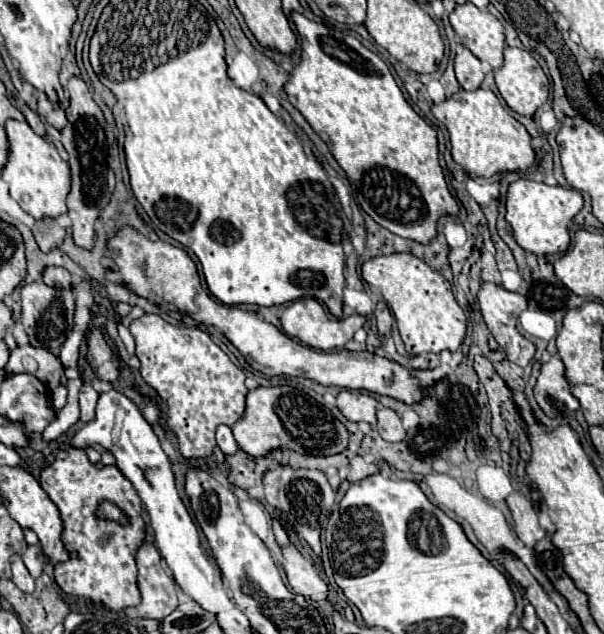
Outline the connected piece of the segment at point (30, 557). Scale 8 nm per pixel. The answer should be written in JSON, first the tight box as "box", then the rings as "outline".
{"box":[22,545,44,579],"outline":[[[30,545],[26,549],[26,553],[22,555],[22,559],[24,559],[24,563],[26,563],[26,567],[28,567],[28,571],[30,571],[30,575],[34,579],[42,575],[42,571],[44,571],[44,555],[42,555],[42,549],[38,545]]]}

